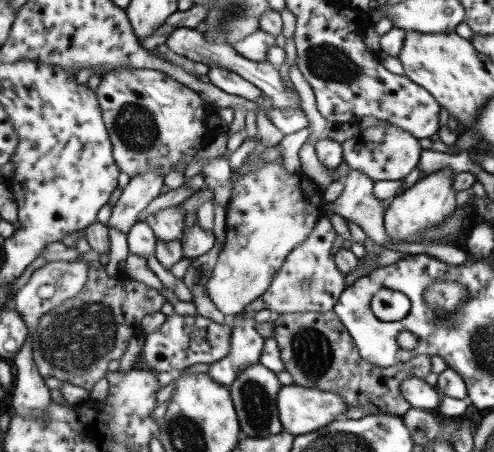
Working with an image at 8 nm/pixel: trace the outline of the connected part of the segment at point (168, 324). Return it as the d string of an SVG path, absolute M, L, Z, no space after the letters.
M170 315L163 326L154 333L144 334L142 365L156 374L169 372L174 376L194 364L213 364L230 353L233 321L231 318L222 324L210 318L196 316Z

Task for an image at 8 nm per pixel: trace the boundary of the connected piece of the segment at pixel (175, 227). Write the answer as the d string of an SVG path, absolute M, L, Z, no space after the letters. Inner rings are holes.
M176 205L149 214L146 221L154 231L157 240L163 240L164 242L180 241L184 233L185 215L186 212L183 208Z

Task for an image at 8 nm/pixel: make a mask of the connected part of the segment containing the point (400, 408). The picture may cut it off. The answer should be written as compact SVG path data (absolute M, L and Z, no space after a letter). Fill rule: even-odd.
M333 311L280 314L274 324L280 358L286 372L292 375L293 384L339 394L346 403L347 419L360 419L370 414L406 415L412 406L401 393L402 381L408 377L424 379L431 373L428 355L416 355L408 362L388 368L364 360L345 324Z

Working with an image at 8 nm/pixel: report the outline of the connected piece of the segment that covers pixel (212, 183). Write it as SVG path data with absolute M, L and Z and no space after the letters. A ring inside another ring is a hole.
M224 157L208 159L199 173L204 176L204 186L215 192L213 201L226 208L233 189L231 180L233 170L230 169L229 160Z

